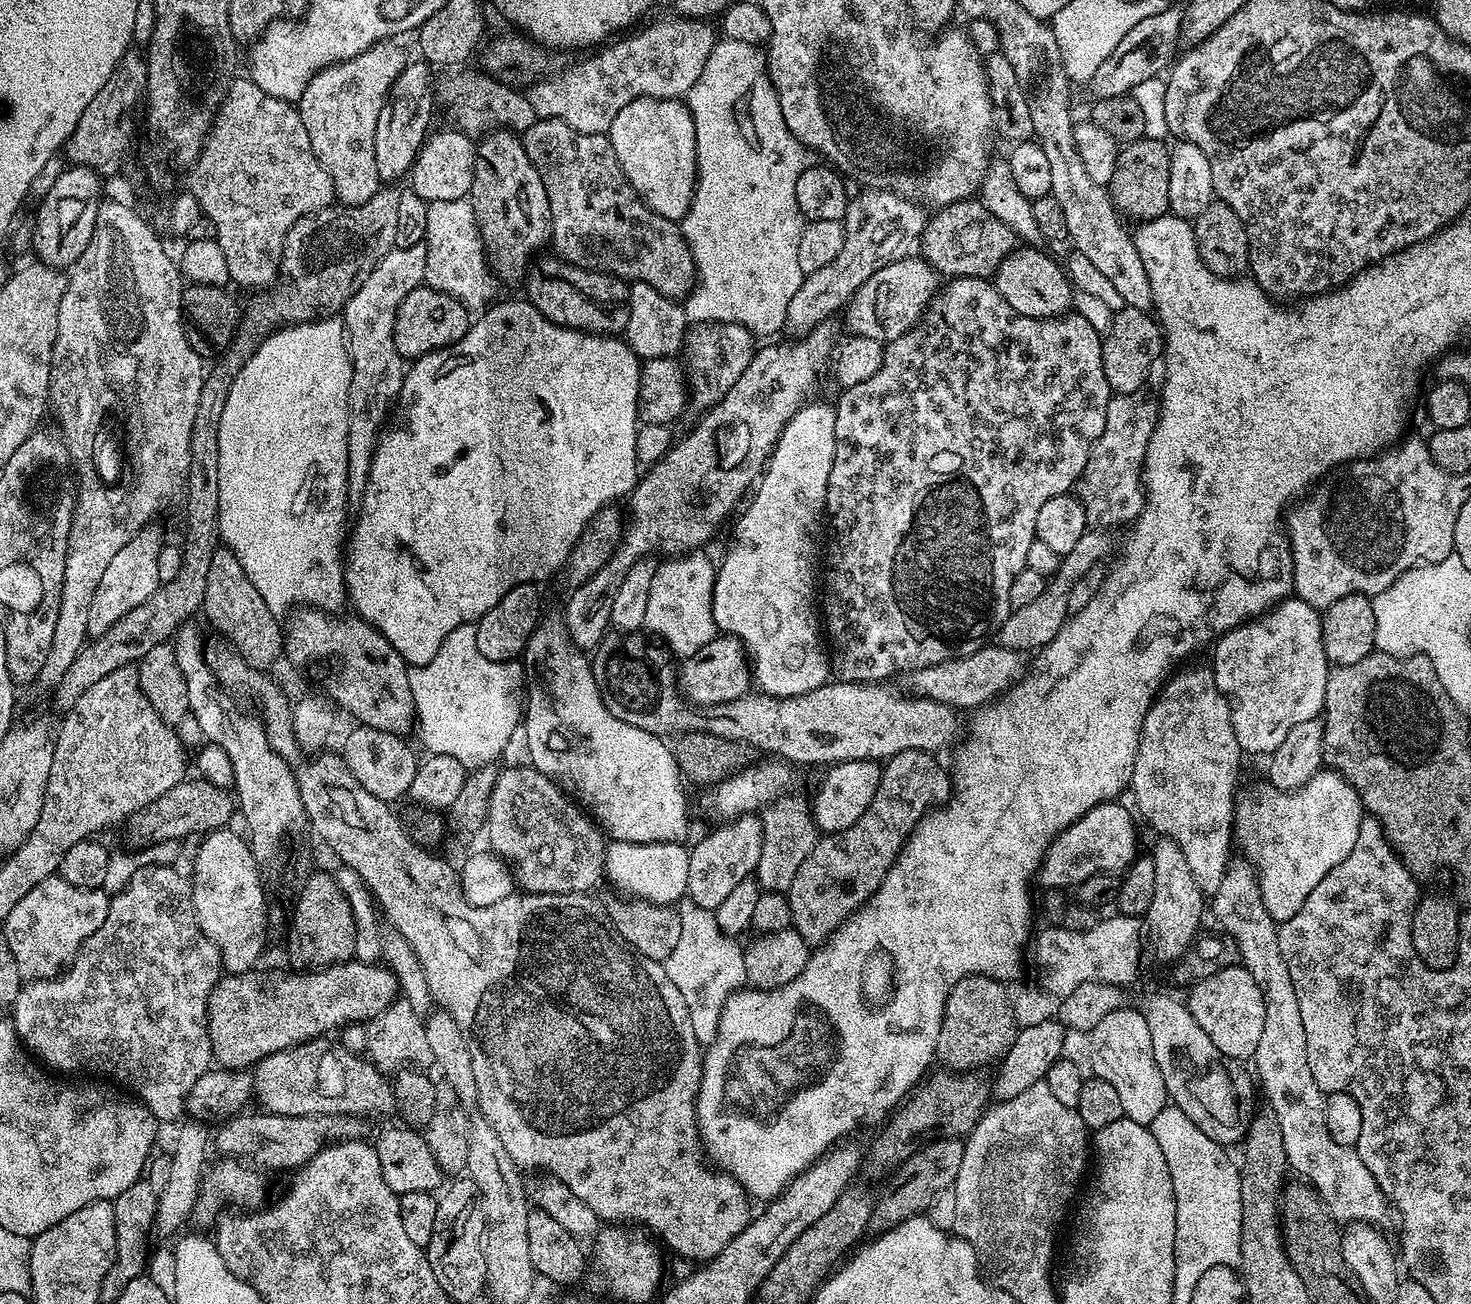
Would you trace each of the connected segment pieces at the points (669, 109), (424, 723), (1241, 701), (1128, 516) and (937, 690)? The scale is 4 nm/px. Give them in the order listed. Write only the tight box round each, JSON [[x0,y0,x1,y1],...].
[[606,96,696,221],[408,624,525,770],[1210,598,1330,754],[1078,391,1160,530],[907,646,1025,710]]

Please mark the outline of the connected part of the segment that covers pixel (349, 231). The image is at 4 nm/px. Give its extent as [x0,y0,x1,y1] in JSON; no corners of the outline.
[54,184,403,710]

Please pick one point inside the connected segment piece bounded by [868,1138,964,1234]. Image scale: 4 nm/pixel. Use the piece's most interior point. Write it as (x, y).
(933, 1169)

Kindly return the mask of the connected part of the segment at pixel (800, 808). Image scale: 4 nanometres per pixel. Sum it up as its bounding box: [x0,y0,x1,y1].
[754,794,818,893]

